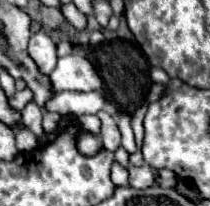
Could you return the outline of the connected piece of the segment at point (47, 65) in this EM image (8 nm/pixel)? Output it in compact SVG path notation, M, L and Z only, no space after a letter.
M43 30L31 36L29 54L33 54L33 60L37 62L43 74L49 74L57 64L57 44Z

